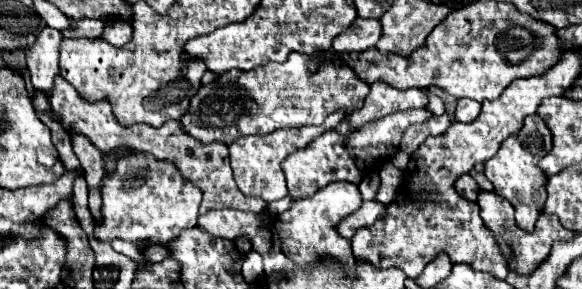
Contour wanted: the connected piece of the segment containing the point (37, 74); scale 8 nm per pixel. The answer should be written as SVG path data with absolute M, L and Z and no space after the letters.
M44 28L38 34L36 44L26 48L26 66L32 76L32 86L36 90L44 90L46 94L50 94L54 76L60 72L58 68L60 42L62 42L62 34L58 30Z

